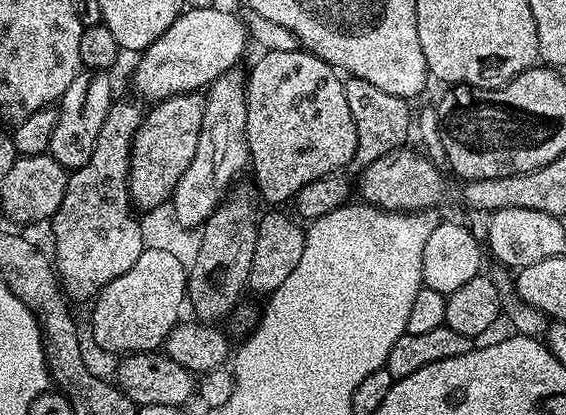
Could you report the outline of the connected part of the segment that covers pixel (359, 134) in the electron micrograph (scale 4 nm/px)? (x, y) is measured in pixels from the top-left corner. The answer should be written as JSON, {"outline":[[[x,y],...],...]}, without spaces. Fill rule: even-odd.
{"outline":[[[348,76],[344,80],[346,102],[350,102],[350,114],[354,118],[356,131],[356,149],[350,168],[359,174],[370,166],[370,162],[378,162],[382,154],[390,154],[395,148],[405,147],[409,143],[408,131],[412,128],[412,112],[409,101],[398,98],[394,94],[386,94],[386,90],[378,90],[374,82],[366,82],[357,76]]]}

